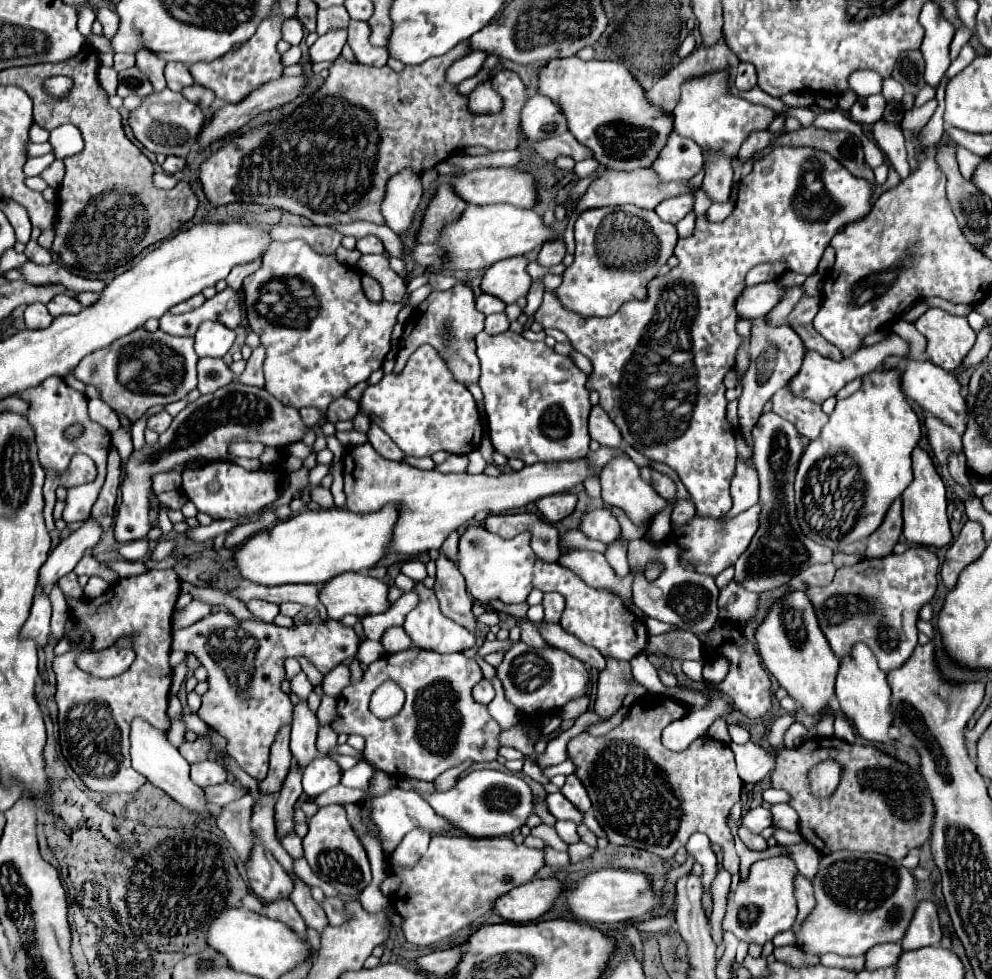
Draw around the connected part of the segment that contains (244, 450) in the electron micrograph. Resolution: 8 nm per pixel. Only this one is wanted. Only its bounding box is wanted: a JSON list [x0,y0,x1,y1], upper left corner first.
[229,441,263,457]

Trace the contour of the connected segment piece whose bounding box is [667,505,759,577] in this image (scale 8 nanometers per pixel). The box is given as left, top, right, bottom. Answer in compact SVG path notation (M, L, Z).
M753 505L745 513L739 513L737 517L731 517L731 519L695 515L689 523L681 527L673 527L667 541L677 545L679 561L683 565L693 567L697 573L717 577L723 569L735 565L737 557L749 547L749 541L753 539L757 527L759 527L759 505Z

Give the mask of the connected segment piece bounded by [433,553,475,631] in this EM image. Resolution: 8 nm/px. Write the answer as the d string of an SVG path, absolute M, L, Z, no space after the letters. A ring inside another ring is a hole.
M443 553L437 557L437 577L435 577L435 597L441 605L441 613L455 623L475 629L475 617L471 613L471 597L465 591L465 581L457 569L457 565L445 557Z

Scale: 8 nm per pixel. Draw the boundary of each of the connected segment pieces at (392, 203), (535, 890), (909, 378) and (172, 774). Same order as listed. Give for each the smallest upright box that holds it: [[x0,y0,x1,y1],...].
[[381,169,421,235],[491,879,561,923],[901,361,967,435],[131,719,211,817]]

